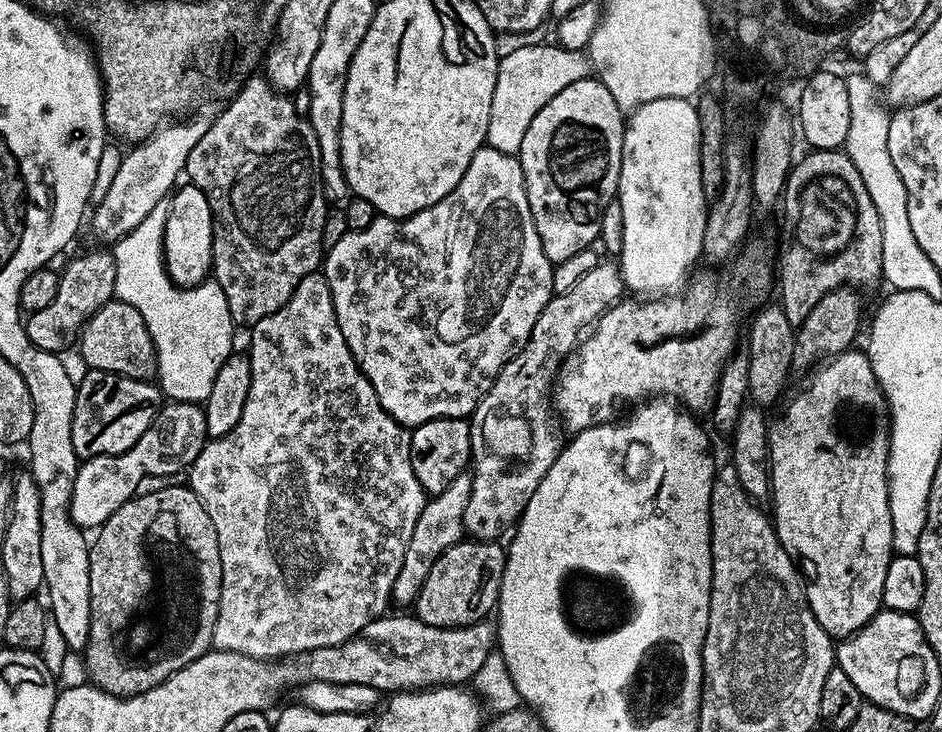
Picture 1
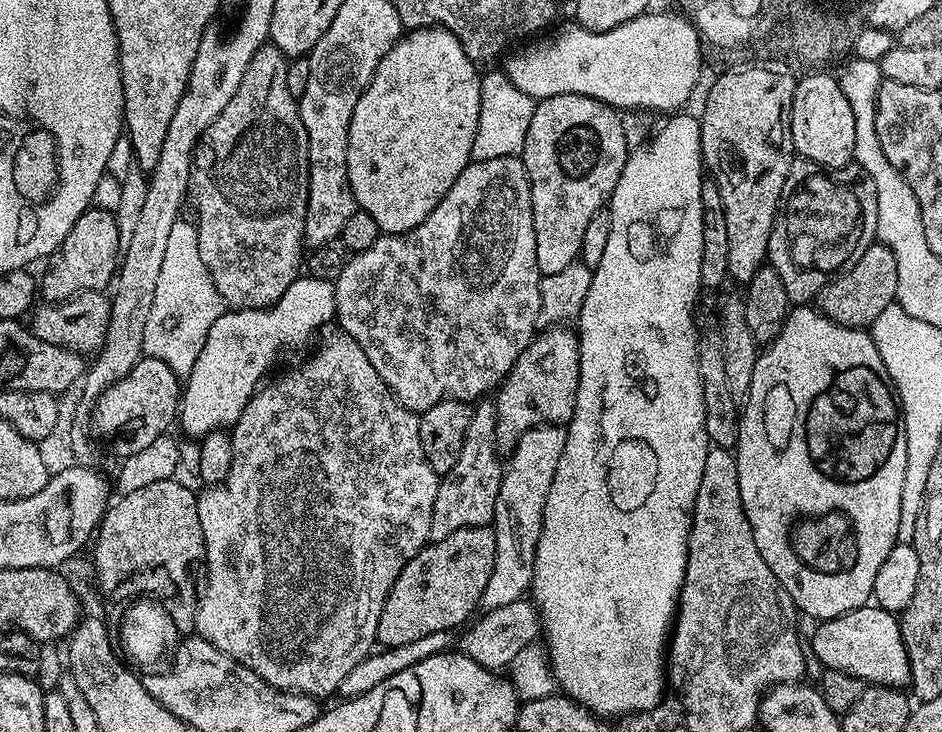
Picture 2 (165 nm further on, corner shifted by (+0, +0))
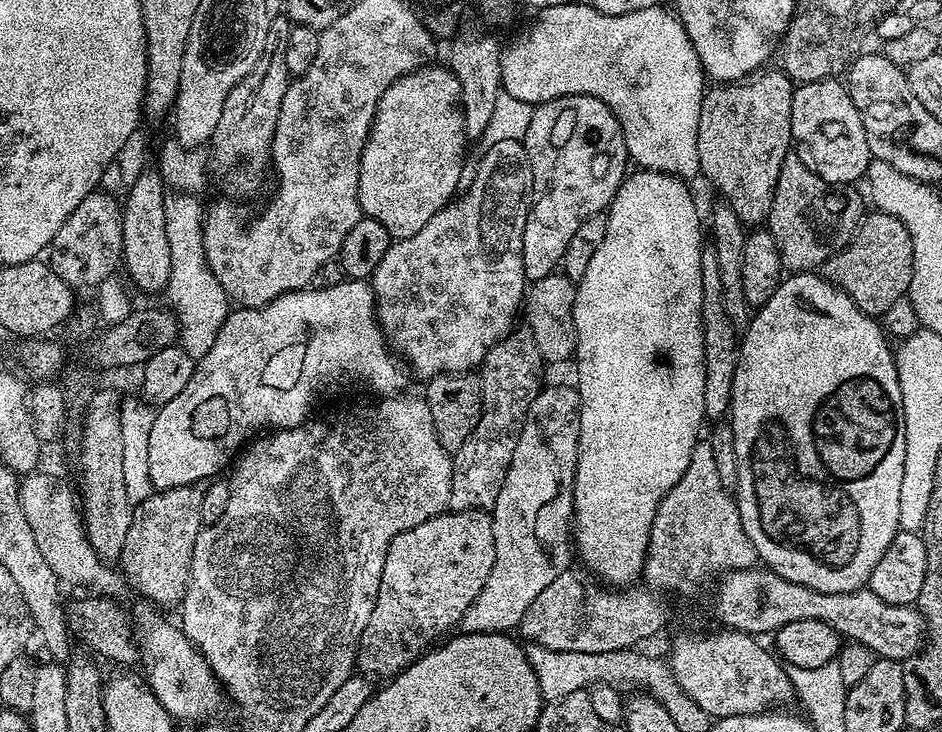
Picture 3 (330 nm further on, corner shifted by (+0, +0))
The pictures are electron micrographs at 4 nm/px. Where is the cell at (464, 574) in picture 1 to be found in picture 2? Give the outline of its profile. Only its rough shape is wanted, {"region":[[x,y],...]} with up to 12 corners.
{"region":[[459,528],[406,562],[377,645],[473,619],[496,533]]}

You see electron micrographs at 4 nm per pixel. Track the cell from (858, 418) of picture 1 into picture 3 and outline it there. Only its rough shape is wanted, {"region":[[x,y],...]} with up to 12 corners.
{"region":[[785,275],[738,340],[763,567],[861,591],[900,531],[877,317]]}

